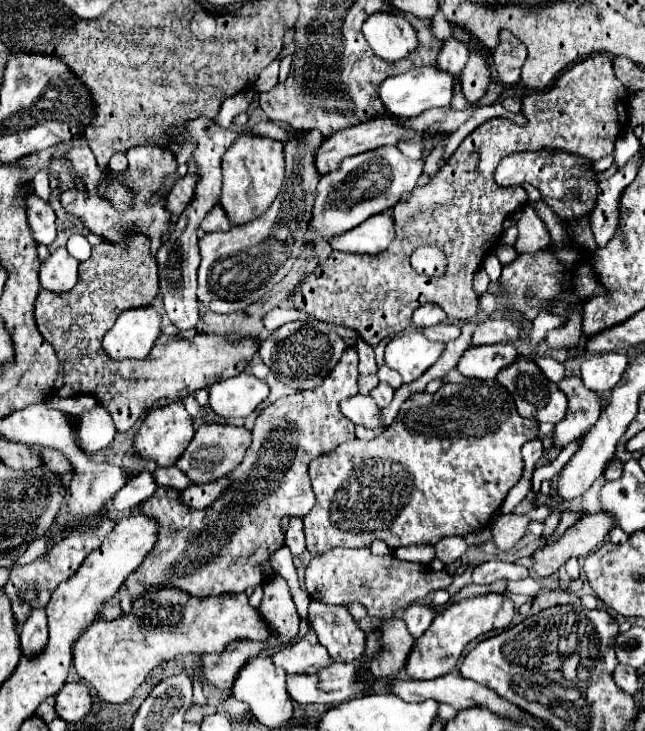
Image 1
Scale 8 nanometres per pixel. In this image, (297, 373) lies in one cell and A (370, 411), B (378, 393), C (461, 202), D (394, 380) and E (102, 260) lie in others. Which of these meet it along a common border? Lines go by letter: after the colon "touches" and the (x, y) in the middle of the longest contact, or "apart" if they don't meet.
A: apart
B: apart
C: touches (318, 319)
D: apart
E: touches (257, 346)

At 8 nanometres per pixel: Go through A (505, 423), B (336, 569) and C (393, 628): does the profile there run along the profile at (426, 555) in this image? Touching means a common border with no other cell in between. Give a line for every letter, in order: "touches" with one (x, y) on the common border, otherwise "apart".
A: touches (414, 544)
B: touches (410, 561)
C: apart

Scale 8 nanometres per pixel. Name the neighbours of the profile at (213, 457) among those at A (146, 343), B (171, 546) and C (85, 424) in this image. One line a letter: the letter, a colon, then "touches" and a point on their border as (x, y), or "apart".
A: apart
B: touches (243, 456)
C: apart

